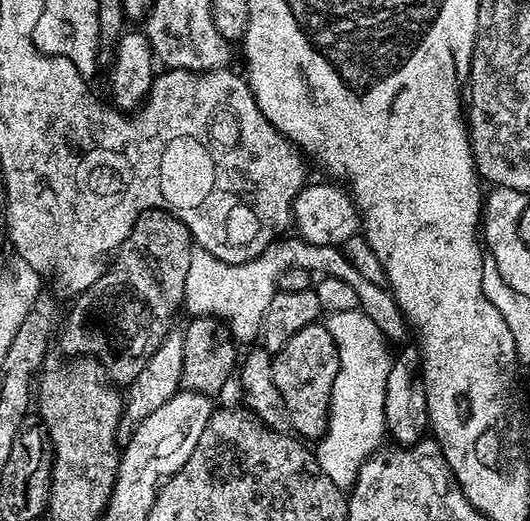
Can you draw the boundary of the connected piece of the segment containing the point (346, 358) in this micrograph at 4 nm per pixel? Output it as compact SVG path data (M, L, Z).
M362 311L334 312L325 317L324 323L338 351L338 373L332 382L330 414L326 418L326 430L317 441L316 455L320 470L343 490L353 488L360 466L367 456L383 447L387 435L384 418L384 390L388 382L388 370L392 359L391 345L379 327Z

